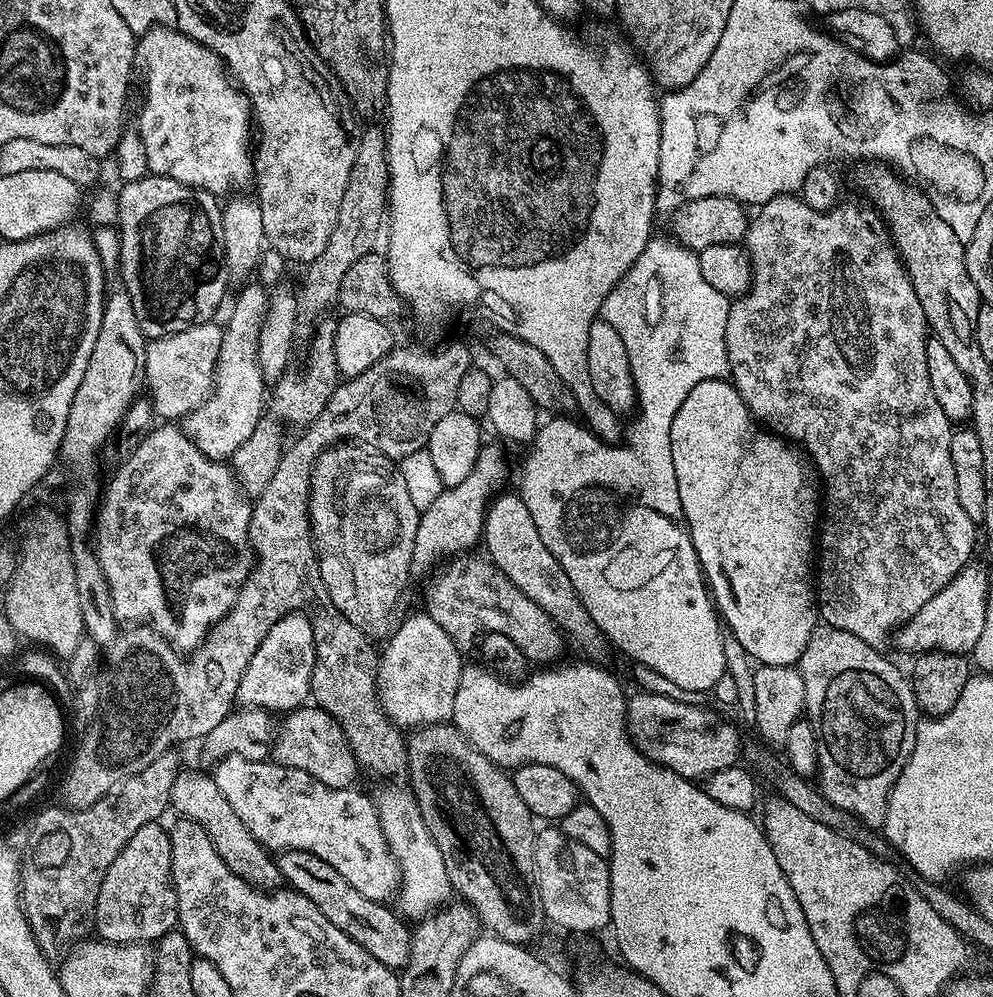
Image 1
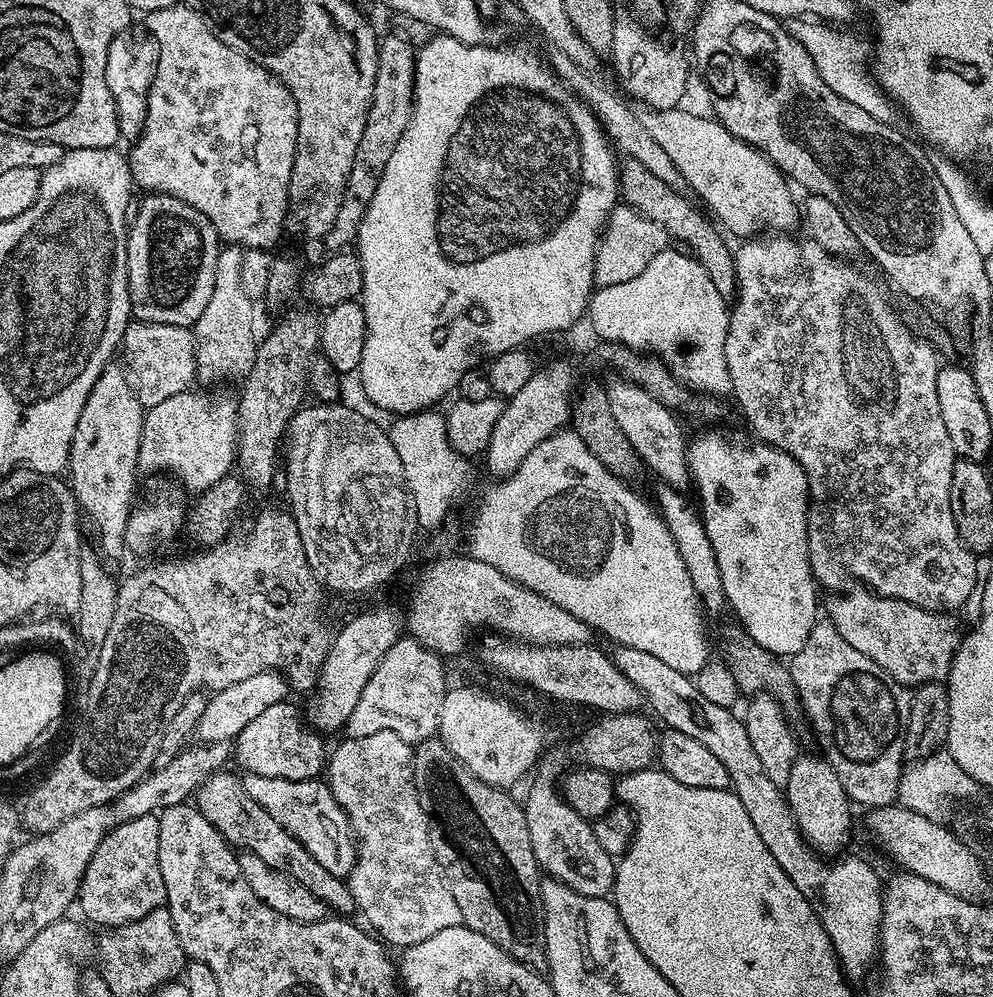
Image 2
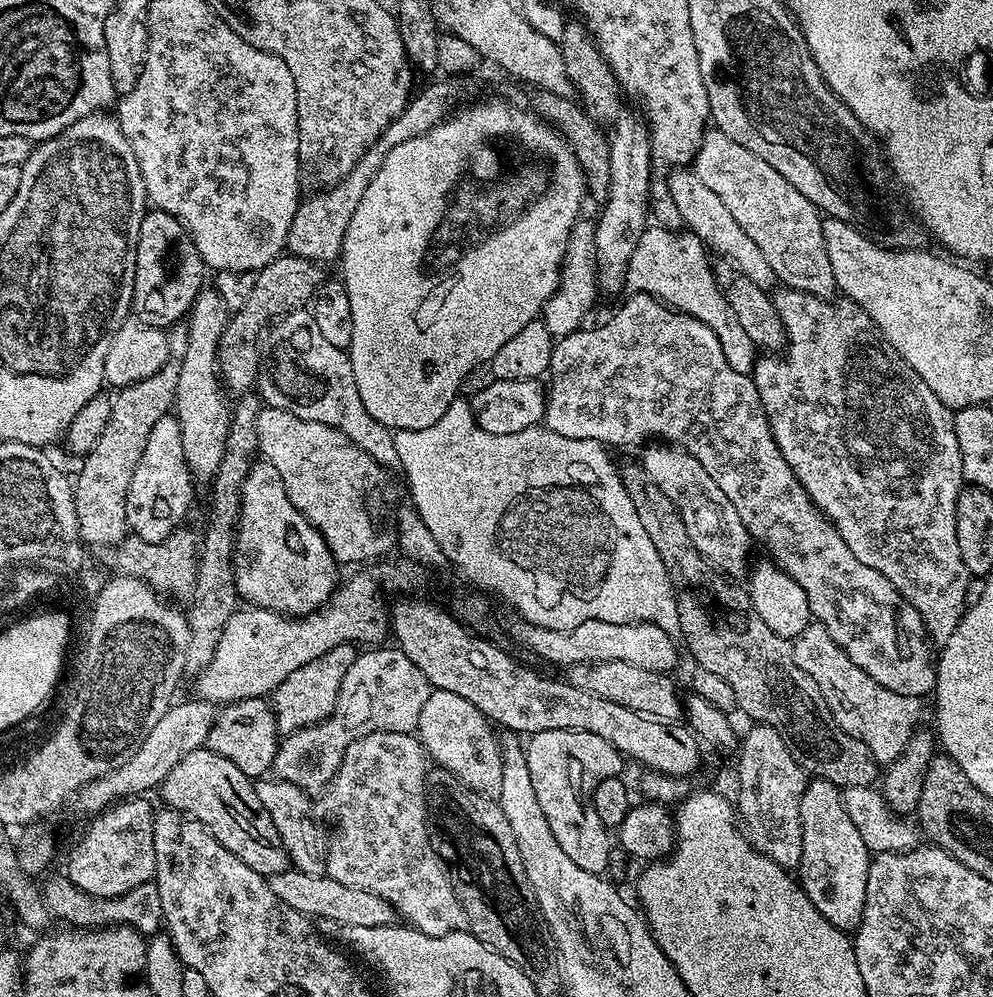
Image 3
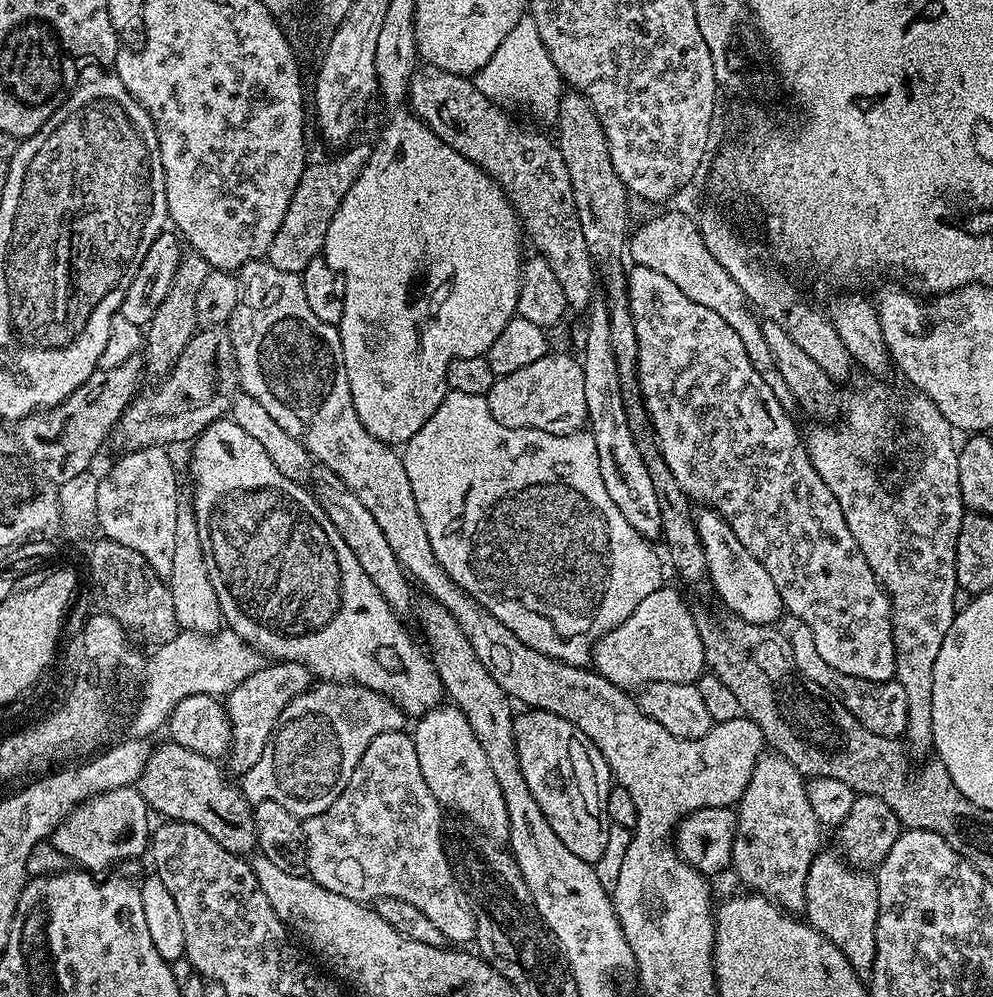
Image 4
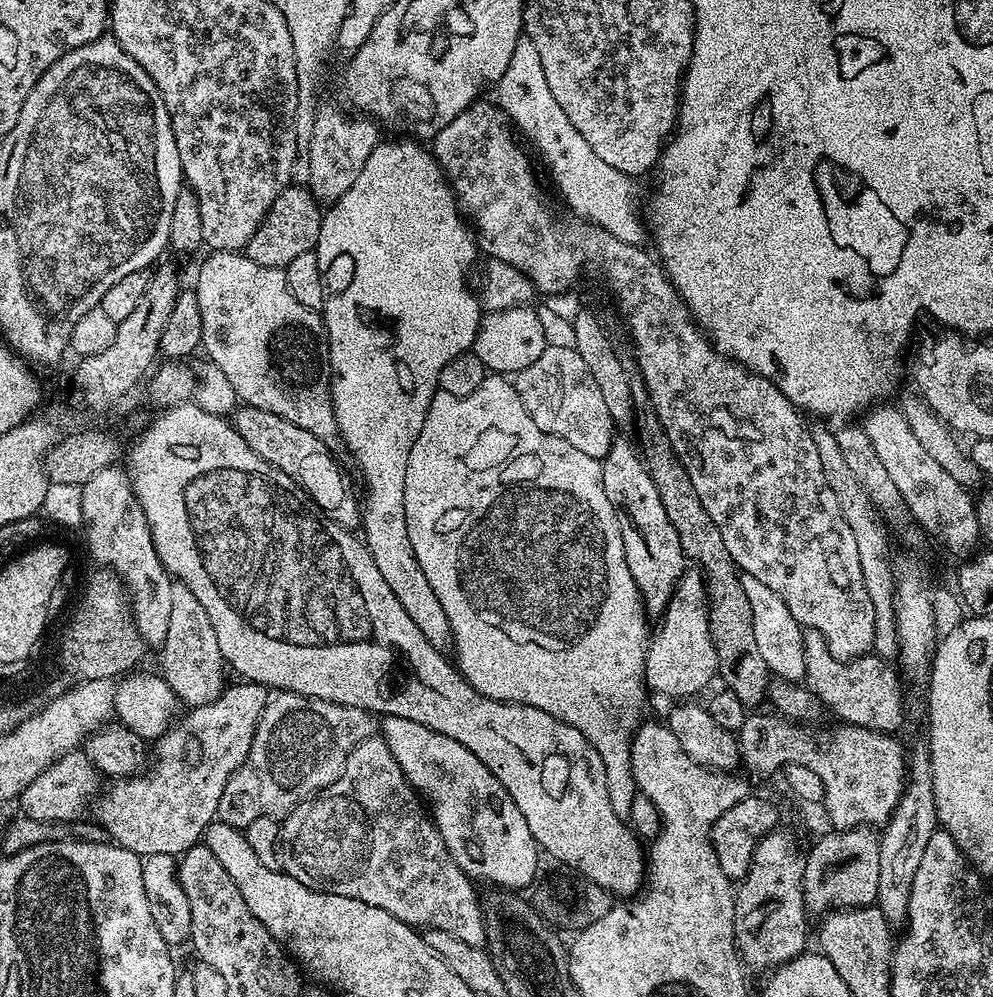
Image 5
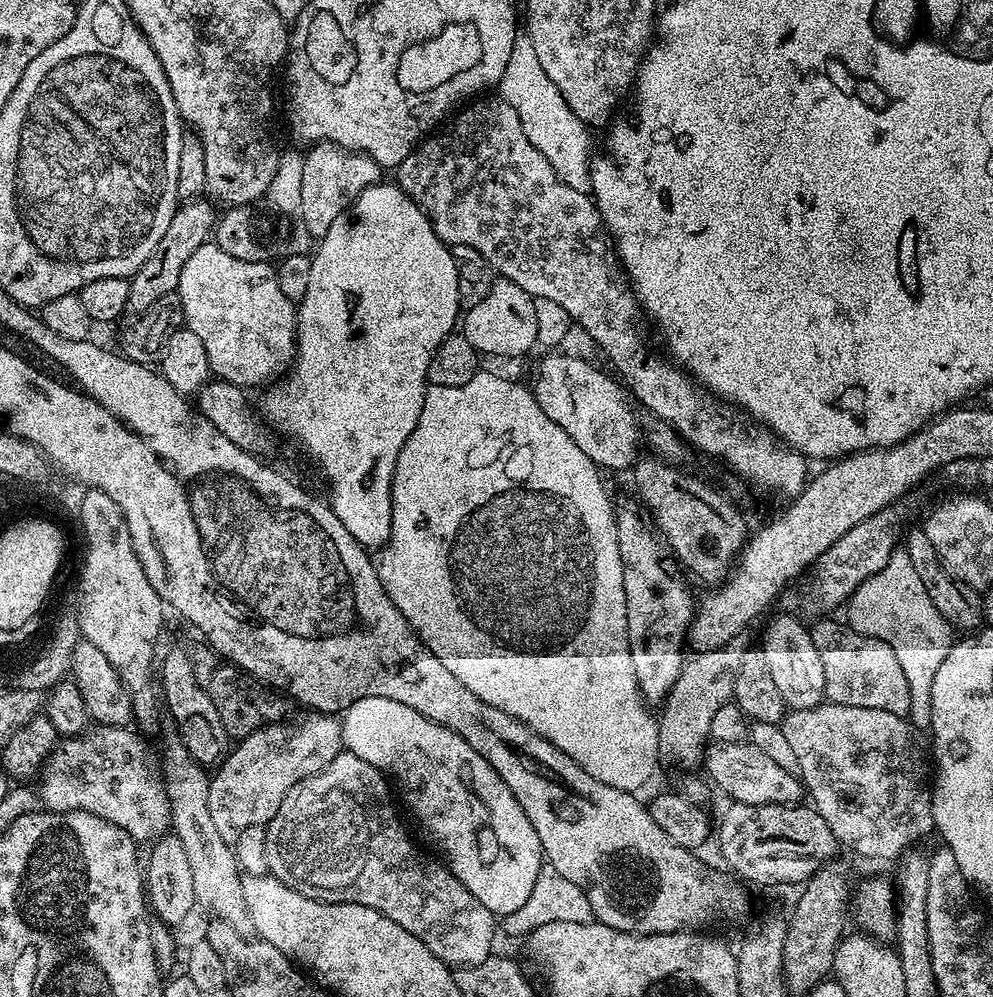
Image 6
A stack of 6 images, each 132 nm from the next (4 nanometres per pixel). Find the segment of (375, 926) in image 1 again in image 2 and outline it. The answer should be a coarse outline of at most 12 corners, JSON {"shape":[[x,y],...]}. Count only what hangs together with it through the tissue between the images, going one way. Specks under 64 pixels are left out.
{"shape":[[213,772],[196,789],[200,813],[237,849],[353,911],[341,877],[246,794]]}

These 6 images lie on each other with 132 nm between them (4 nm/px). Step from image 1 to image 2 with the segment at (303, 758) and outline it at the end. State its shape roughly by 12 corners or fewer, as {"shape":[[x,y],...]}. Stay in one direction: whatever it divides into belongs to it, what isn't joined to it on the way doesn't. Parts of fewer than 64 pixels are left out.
{"shape":[[291,702],[237,734],[245,773],[314,780],[325,737]]}

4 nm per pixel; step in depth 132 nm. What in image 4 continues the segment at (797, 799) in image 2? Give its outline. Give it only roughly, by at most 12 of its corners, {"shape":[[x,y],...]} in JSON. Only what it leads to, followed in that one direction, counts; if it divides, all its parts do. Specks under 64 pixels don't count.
{"shape":[[835,851],[806,874],[807,923],[862,978],[874,966],[875,875]]}

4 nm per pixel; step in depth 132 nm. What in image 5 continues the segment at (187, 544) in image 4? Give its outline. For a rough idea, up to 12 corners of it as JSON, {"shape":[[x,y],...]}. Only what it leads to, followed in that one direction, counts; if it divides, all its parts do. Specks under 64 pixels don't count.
{"shape":[[179,582],[159,671],[181,705],[224,691],[214,626]]}

